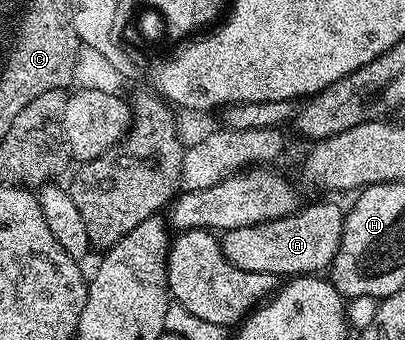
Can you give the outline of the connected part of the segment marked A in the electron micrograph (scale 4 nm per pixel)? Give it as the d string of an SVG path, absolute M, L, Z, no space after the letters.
M317 201L314 205L298 208L297 212L289 213L285 217L279 219L271 219L270 221L264 221L263 223L255 223L251 227L235 227L234 229L224 230L220 234L219 244L223 255L231 264L239 271L251 271L252 273L266 273L267 275L275 275L279 279L292 279L302 275L321 275L326 272L332 266L335 255L339 251L339 243L343 239L343 223L345 222L345 213L343 209L340 209L333 201Z

